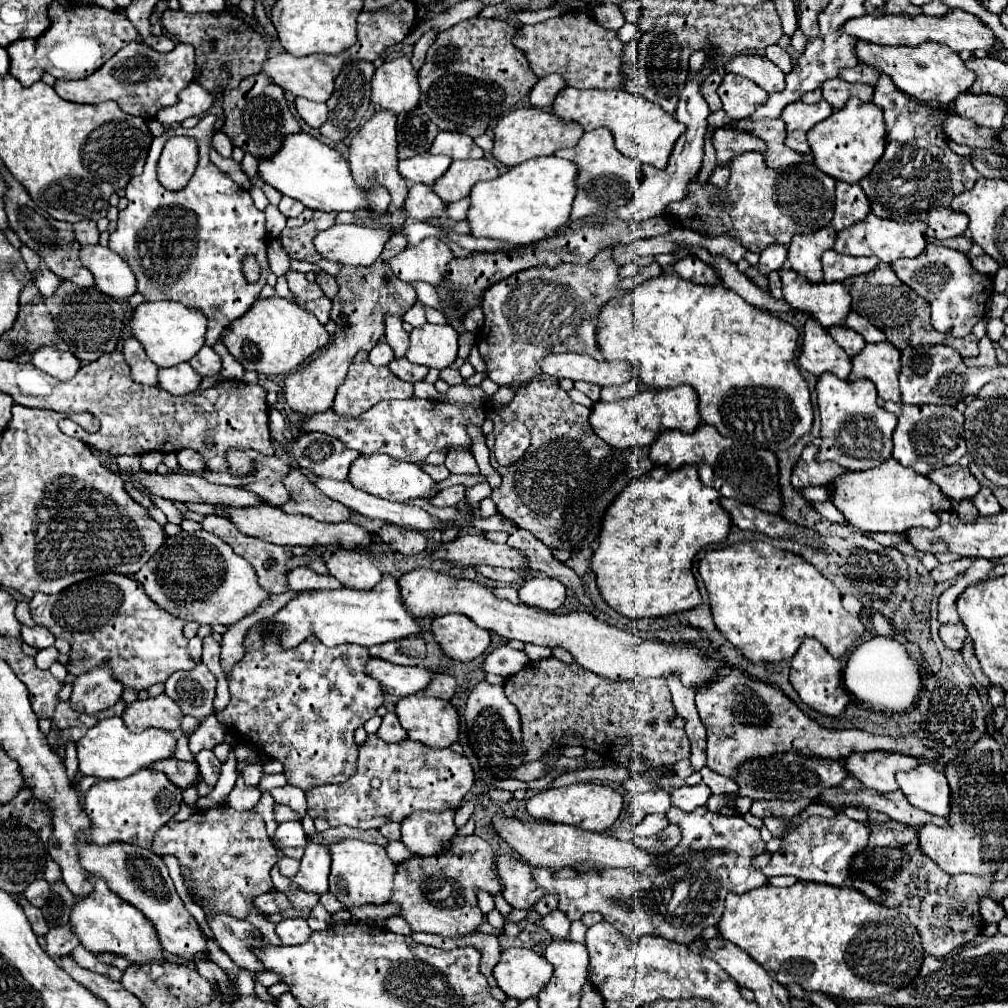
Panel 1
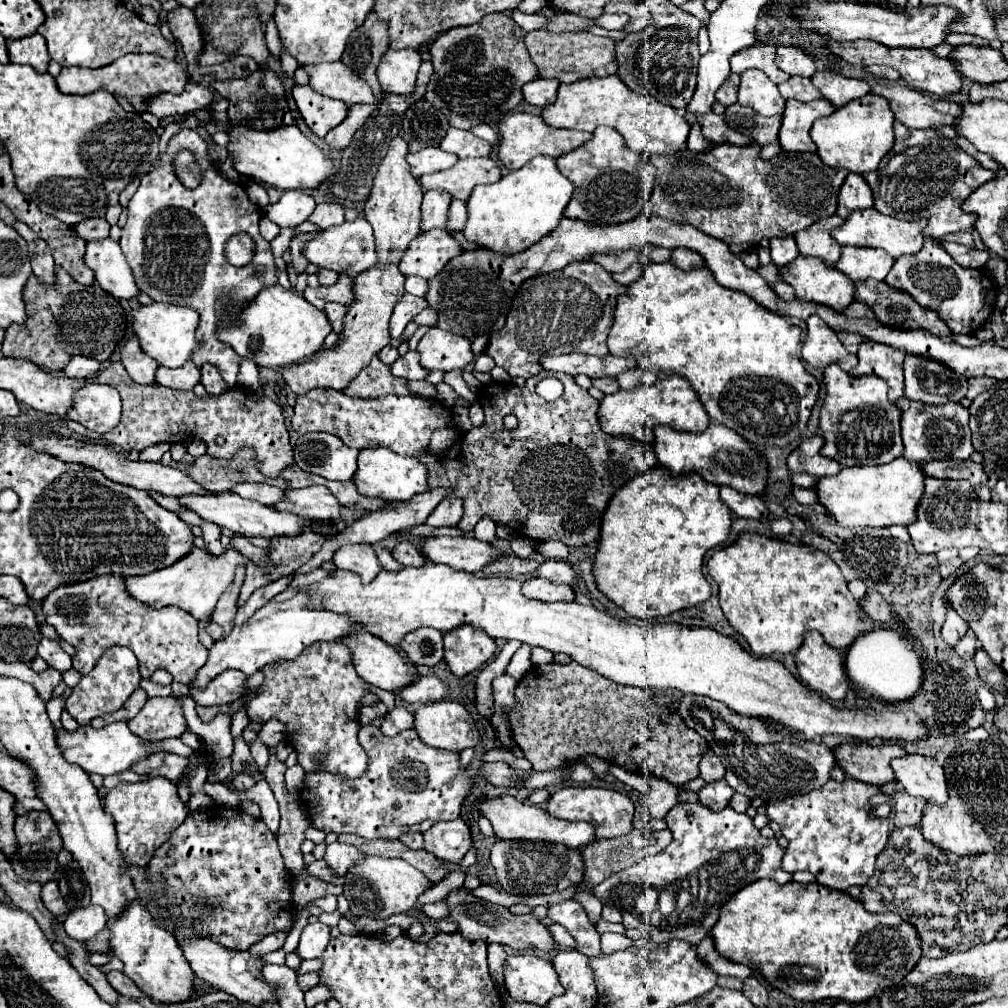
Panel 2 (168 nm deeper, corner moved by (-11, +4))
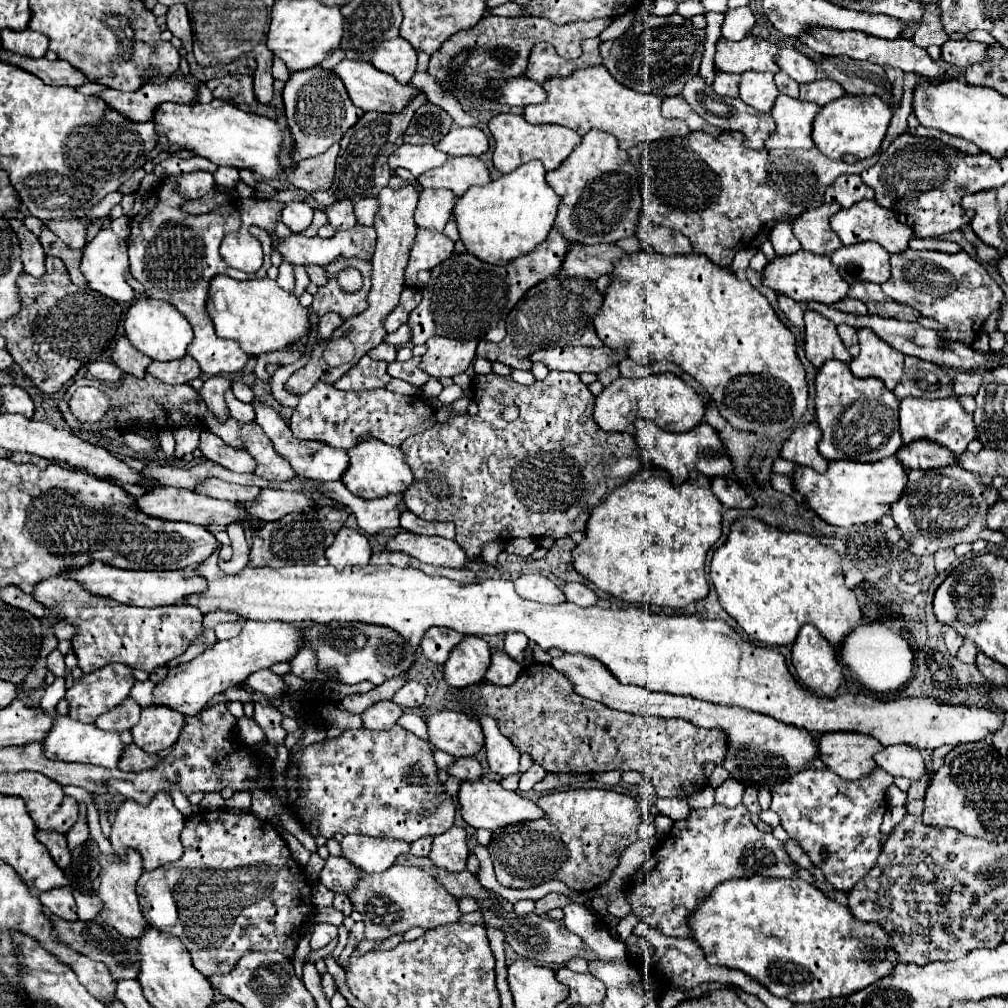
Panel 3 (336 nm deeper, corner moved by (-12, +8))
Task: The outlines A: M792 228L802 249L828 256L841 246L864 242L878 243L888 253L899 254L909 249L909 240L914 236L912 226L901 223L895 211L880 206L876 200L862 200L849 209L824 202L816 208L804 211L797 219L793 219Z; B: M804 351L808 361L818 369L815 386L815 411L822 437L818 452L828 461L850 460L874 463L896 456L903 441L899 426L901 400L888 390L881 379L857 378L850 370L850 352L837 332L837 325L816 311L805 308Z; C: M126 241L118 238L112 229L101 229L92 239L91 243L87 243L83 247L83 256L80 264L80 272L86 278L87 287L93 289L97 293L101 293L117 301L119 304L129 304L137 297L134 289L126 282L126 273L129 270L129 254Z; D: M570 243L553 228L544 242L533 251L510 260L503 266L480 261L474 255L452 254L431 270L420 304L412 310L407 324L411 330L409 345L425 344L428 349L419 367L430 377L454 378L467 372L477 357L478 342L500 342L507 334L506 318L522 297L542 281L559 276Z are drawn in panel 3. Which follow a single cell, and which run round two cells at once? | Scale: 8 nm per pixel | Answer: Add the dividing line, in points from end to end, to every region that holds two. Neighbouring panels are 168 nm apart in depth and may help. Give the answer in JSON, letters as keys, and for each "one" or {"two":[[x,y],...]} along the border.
{"A":{"two":[[843,208],[838,210],[829,219],[829,226],[842,245]]},"B":{"two":[[848,364],[837,358],[829,358],[817,368]]},"C":"one","D":{"two":[[479,341],[434,335],[424,343]]}}

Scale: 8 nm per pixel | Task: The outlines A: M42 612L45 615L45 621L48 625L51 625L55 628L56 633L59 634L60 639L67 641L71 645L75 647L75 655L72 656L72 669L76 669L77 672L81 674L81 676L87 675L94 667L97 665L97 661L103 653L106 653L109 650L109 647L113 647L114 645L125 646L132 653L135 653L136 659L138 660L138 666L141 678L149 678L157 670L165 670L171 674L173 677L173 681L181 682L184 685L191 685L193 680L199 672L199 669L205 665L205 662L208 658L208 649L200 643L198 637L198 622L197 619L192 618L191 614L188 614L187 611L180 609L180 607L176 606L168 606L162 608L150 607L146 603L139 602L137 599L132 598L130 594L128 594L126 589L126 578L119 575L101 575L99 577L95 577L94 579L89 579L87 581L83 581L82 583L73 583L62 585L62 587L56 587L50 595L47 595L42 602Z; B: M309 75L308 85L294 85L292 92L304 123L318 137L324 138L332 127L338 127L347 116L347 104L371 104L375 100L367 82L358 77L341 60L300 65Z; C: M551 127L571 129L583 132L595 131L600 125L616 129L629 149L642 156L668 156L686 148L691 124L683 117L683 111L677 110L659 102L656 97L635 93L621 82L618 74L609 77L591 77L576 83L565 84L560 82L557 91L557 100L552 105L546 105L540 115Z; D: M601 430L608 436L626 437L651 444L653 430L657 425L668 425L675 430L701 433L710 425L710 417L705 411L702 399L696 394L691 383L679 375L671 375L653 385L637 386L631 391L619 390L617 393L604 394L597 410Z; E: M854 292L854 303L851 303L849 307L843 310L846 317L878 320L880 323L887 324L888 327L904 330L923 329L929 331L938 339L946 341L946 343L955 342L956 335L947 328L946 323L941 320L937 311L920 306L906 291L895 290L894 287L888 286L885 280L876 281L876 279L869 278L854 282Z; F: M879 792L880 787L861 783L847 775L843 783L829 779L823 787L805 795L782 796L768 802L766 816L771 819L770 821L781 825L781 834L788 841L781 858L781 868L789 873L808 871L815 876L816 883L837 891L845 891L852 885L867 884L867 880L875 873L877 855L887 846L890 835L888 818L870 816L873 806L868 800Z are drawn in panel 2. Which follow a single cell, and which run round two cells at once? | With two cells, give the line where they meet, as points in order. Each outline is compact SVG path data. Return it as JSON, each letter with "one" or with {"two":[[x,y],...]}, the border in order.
{"A":"one","B":{"two":[[309,84],[320,94],[342,100],[346,104]]},"C":"one","D":"one","E":{"two":[[855,301],[859,300],[866,304],[876,319]]},"F":"one"}

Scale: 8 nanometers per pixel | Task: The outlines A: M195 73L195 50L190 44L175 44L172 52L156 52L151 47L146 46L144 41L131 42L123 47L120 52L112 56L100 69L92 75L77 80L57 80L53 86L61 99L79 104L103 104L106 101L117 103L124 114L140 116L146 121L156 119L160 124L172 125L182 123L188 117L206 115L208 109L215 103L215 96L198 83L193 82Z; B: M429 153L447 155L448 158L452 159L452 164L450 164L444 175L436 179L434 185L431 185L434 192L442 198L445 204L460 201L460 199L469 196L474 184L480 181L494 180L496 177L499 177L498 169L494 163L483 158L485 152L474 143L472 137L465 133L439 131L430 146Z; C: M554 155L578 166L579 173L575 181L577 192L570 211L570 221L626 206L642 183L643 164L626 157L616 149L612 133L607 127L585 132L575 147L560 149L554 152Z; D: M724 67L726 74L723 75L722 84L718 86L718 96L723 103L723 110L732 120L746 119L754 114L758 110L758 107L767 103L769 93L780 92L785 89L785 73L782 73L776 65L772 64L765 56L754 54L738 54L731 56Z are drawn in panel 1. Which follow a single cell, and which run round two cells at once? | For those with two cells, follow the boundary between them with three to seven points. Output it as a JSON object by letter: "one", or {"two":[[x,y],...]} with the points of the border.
{"A":{"two":[[193,82],[188,84],[178,94],[173,104],[160,108],[155,113],[155,118]]},"B":{"two":[[482,158],[467,159],[452,160]]},"C":"one","D":{"two":[[726,74],[732,72],[750,78],[768,94]]}}

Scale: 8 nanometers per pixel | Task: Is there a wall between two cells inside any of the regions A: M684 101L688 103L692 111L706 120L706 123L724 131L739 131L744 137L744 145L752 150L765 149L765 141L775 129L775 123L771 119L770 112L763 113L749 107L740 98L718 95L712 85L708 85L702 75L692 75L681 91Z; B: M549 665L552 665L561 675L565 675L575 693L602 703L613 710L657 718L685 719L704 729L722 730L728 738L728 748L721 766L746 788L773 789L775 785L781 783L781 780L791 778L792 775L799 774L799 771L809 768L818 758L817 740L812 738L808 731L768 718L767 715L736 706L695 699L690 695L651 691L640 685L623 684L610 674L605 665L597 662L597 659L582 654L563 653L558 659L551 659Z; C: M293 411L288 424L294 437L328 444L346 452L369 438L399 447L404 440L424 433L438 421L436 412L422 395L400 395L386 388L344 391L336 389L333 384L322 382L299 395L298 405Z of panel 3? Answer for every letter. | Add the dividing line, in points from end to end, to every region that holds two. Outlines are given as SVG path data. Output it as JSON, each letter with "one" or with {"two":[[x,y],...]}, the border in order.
{"A":"one","B":"one","C":"one"}

